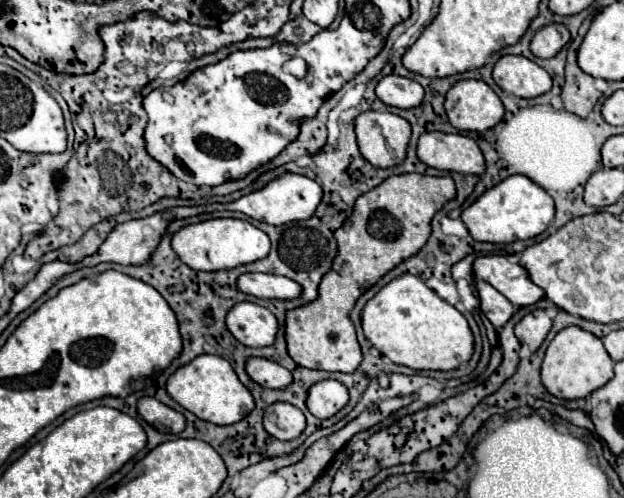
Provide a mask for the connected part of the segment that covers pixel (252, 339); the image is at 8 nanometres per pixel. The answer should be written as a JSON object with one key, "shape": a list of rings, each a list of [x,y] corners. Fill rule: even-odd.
{"shape":[[[238,302],[230,308],[226,326],[244,346],[268,346],[276,336],[278,320],[268,308],[252,302]]]}

